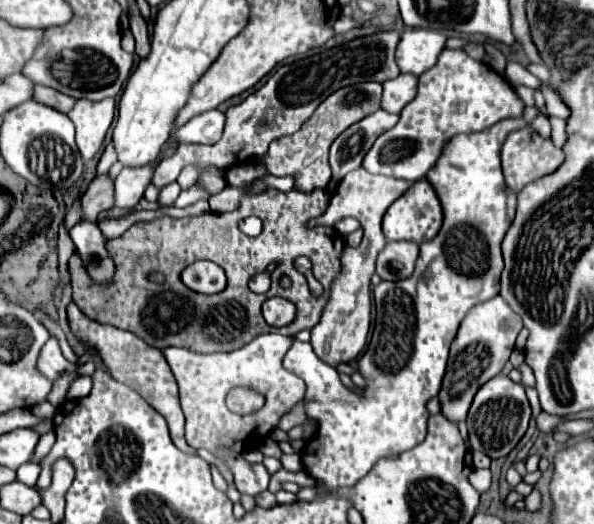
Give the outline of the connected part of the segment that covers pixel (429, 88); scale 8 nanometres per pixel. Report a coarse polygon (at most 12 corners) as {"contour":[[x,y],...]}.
{"contour":[[443,49],[363,169],[419,181],[457,133],[525,103],[493,67]]}

